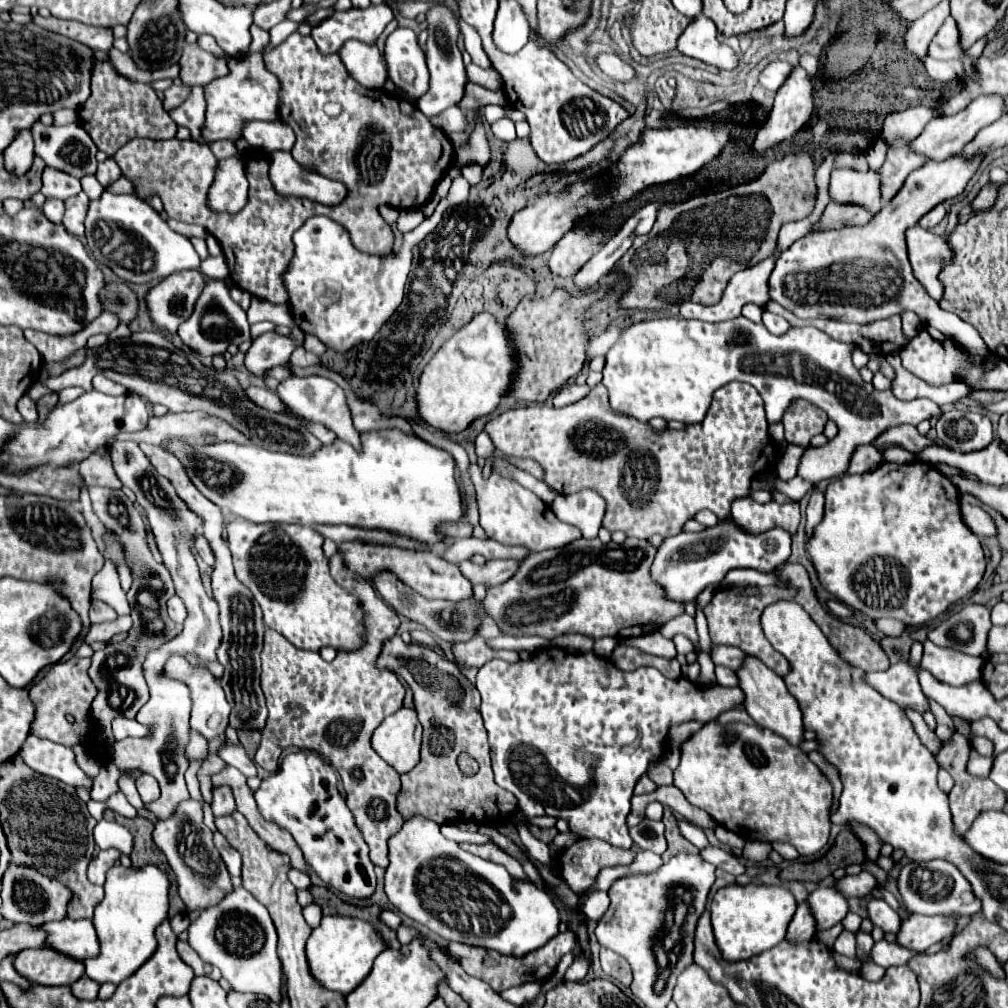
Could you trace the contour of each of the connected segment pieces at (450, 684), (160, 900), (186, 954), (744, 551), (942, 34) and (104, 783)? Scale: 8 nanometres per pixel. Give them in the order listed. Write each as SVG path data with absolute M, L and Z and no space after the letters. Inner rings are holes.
M394 636L394 638L384 642L382 654L378 658L378 668L388 668L392 672L398 672L408 682L408 686L414 692L414 706L418 712L418 720L424 728L420 762L408 774L402 774L402 788L400 788L400 796L396 800L396 804L398 804L396 810L404 816L404 820L420 814L420 816L434 820L440 826L450 824L450 822L460 822L460 820L498 826L508 816L508 812L512 818L518 810L516 796L512 792L500 788L494 782L494 774L492 774L492 766L490 766L488 734L486 734L486 728L482 724L480 694L478 694L476 686L458 670L456 664L448 662L446 658L436 654L432 648L422 646L422 644L412 644L412 642L404 644L400 636ZM464 752L470 754L480 766L480 770L474 776L464 776L462 770L458 768L458 756Z
M112 866L106 872L106 896L96 906L92 918L100 942L100 954L96 958L88 958L82 962L86 968L86 976L90 980L96 980L98 984L112 982L114 986L118 986L154 954L154 930L164 918L168 918L168 886L168 876L156 866Z
M178 940L178 954L180 958L194 970L196 976L210 976L214 978L216 968L212 968L210 964L204 964L204 960L200 960L200 956L194 952L194 948L188 944L188 940Z
M720 522L714 528L706 528L704 532L682 532L672 538L664 538L664 542L656 550L656 558L652 562L652 580L660 584L664 596L672 602L694 602L696 596L706 586L718 586L728 570L734 568L756 568L760 572L772 572L778 564L786 562L790 556L790 534L782 528L772 528L764 534L750 536L742 532L734 522Z
M948 16L944 20L938 34L932 38L932 42L928 46L928 56L936 58L936 60L962 58L962 50L958 46L958 28L956 28L956 22L952 20L952 16Z
M110 762L102 764L100 768L100 774L94 778L94 784L92 784L92 800L108 800L108 796L120 792L120 786L118 786L118 780L126 774L132 774L134 770L122 770L122 768L116 768L112 766Z

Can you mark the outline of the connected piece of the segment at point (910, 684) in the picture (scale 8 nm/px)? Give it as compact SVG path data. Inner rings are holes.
M896 662L884 672L866 672L864 680L868 680L868 684L872 684L872 688L876 688L882 696L900 706L910 706L918 712L928 708L926 698L920 692L920 682L916 680L916 668L910 668L910 664Z

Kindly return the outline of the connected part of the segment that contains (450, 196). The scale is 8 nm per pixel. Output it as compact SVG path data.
M464 176L454 178L450 192L440 200L434 214L404 236L400 252L384 258L358 252L346 230L326 216L312 216L306 220L306 224L294 234L294 258L282 274L288 292L288 308L296 326L306 334L316 336L330 350L352 350L362 342L370 342L404 298L412 246L434 230L448 208L466 202L468 190L470 184Z

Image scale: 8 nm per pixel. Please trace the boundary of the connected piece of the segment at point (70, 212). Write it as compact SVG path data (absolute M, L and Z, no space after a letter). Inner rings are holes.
M84 192L72 196L72 200L66 200L66 212L64 212L64 226L68 232L72 232L78 238L84 238L84 216L88 210L88 196Z

